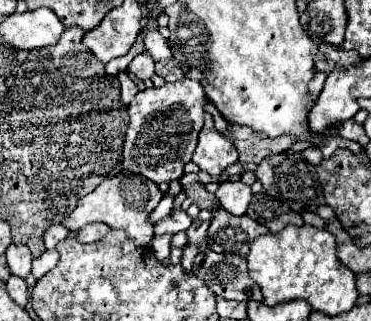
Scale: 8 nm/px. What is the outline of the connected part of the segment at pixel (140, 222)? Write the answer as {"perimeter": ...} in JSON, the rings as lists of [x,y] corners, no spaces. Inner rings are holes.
{"perimeter":[[[117,175],[103,181],[95,191],[87,193],[71,211],[71,215],[63,219],[63,225],[69,231],[79,231],[87,223],[101,221],[101,223],[107,223],[111,229],[123,229],[127,237],[135,241],[135,245],[145,247],[153,239],[153,227],[147,223],[147,217],[155,209],[155,205],[161,201],[161,197],[163,193],[153,181],[147,181],[145,177],[139,177],[139,175]]]}

